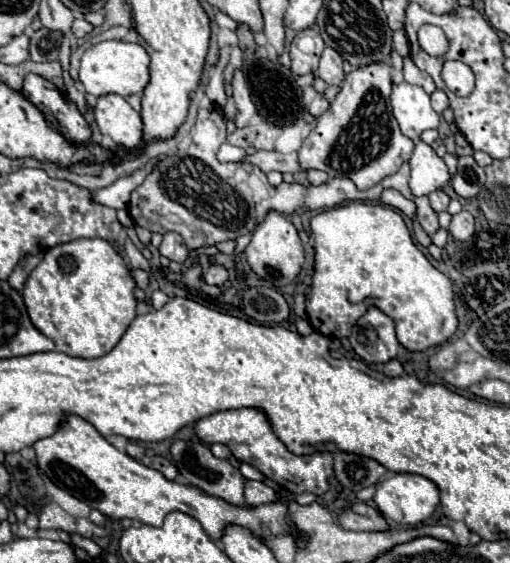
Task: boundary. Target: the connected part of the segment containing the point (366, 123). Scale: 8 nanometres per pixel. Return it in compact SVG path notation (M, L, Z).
M377 62L345 76L341 92L299 148L301 170L323 170L331 178L349 178L359 190L367 190L385 176L395 174L409 160L413 142L401 134L389 110L389 68L387 62Z

